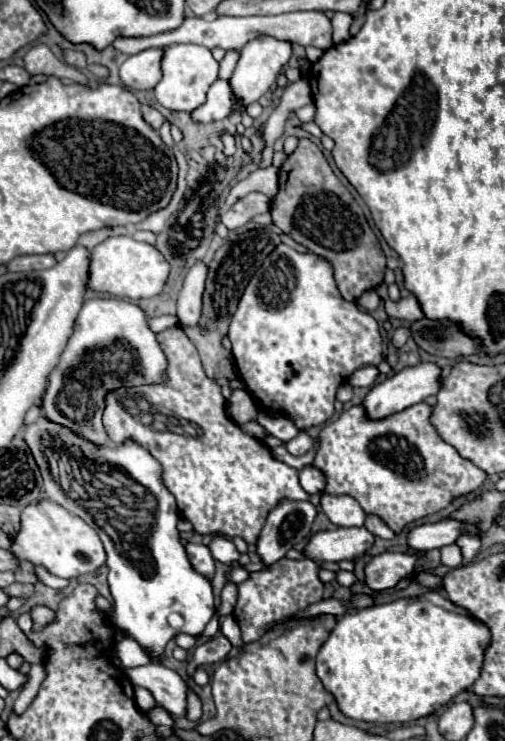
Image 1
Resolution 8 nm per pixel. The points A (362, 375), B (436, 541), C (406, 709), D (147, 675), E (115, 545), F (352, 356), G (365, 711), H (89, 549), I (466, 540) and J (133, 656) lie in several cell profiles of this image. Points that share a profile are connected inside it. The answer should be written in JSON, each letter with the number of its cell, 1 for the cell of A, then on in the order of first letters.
{"A":1,"B":2,"C":3,"D":4,"E":5,"F":6,"G":3,"H":7,"I":8,"J":9}

